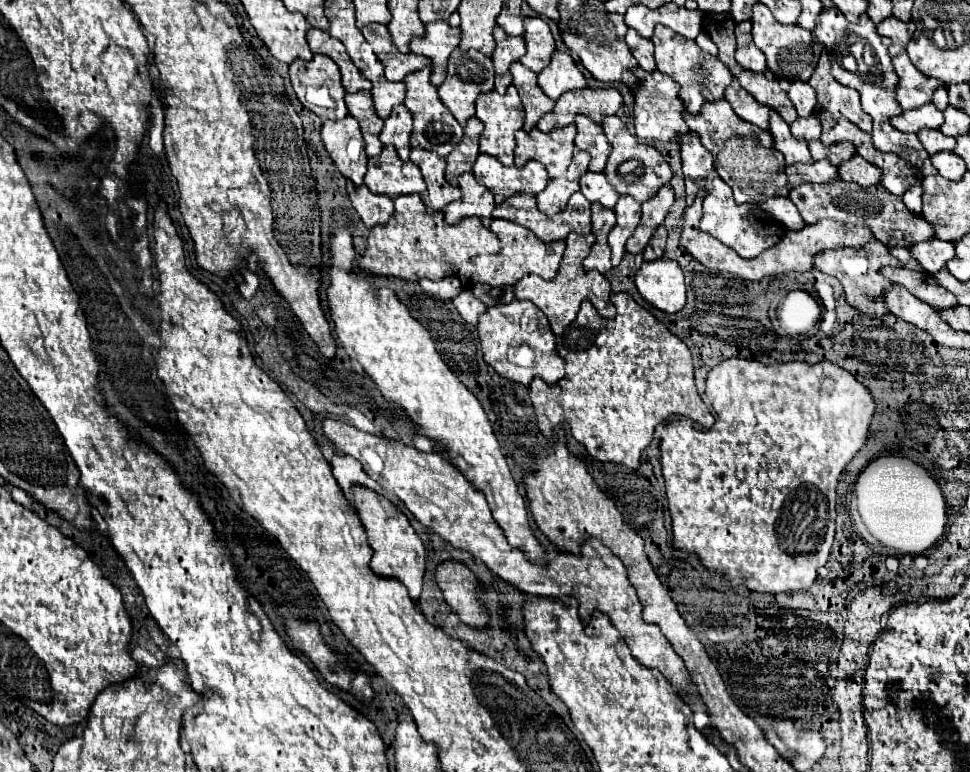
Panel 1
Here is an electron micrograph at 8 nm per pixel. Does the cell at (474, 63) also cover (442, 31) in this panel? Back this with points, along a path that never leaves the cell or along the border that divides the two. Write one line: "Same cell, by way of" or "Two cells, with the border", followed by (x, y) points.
Two cells, with the border (437, 87), (440, 86), (440, 84), (442, 84), (444, 80), (446, 80), (447, 65), (450, 54), (452, 54), (452, 52), (457, 47), (459, 47)

